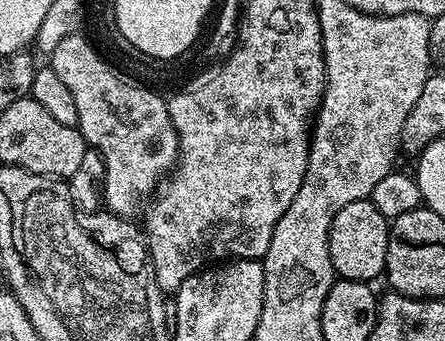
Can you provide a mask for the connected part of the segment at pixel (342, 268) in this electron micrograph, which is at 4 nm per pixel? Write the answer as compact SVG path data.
M357 199L344 205L344 209L332 217L328 233L328 253L332 257L335 276L361 283L370 283L377 275L379 278L386 270L389 236L390 223L369 199Z

